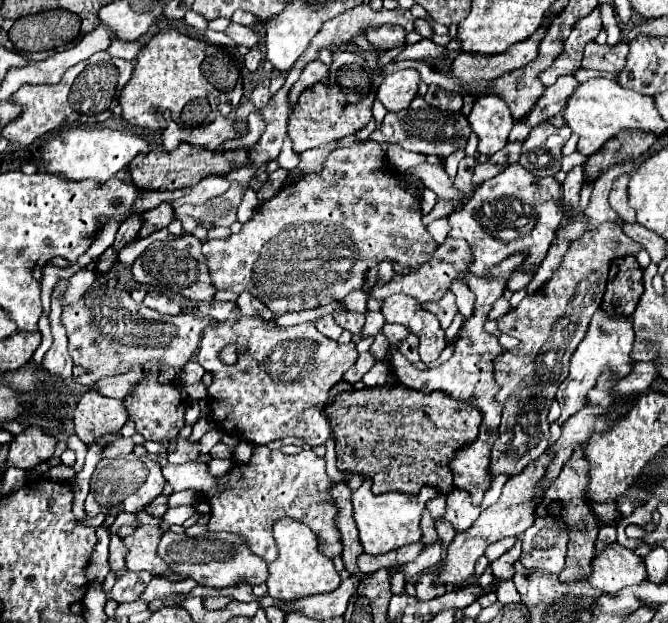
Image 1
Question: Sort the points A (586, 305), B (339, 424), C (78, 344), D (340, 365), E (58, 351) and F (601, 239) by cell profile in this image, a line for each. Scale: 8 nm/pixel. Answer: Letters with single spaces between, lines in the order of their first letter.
A F
B
C
D
E

